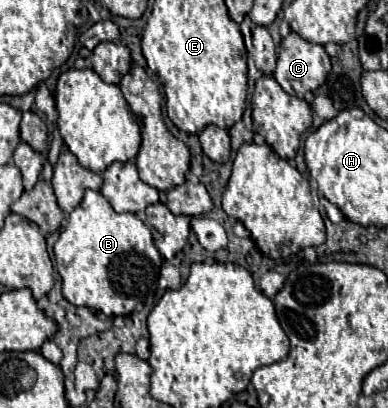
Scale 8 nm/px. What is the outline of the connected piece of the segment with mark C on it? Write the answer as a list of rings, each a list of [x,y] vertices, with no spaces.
[[[289,33],[281,41],[273,75],[289,95],[303,99],[307,91],[319,89],[327,79],[327,71],[331,71],[331,61],[329,55],[325,57],[323,45],[309,43],[297,33]]]

